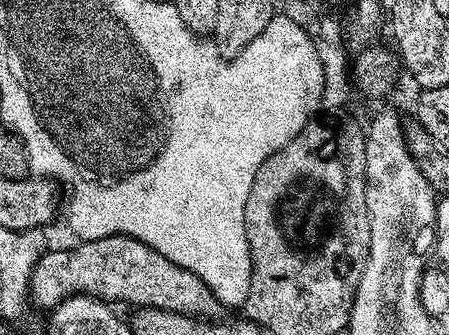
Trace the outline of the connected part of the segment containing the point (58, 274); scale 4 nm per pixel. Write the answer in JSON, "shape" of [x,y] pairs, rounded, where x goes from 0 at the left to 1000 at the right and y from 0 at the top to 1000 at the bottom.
{"shape":[[[241,704],[183,716],[165,740],[102,746],[73,809],[69,907],[111,928],[149,884],[212,884],[218,896],[274,896],[305,919],[352,919],[390,937],[457,949],[468,937],[465,860],[445,842],[394,848],[399,806],[390,782],[363,770],[354,746],[290,704]]]}

